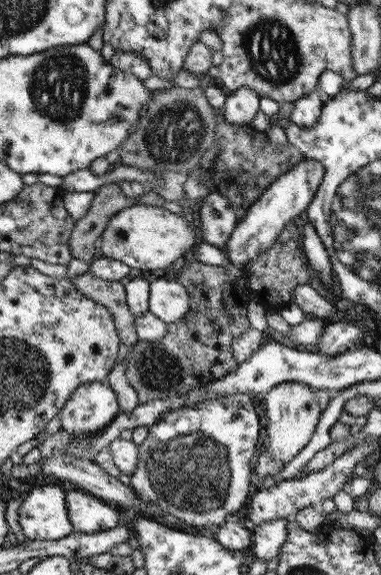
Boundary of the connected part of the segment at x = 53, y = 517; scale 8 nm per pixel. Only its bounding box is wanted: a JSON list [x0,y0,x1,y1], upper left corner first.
[18,483,74,539]

